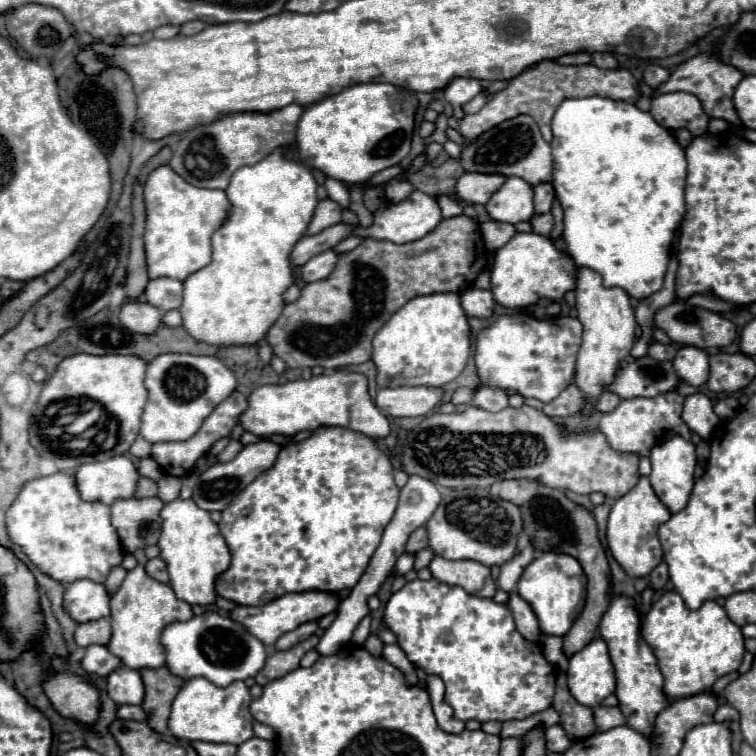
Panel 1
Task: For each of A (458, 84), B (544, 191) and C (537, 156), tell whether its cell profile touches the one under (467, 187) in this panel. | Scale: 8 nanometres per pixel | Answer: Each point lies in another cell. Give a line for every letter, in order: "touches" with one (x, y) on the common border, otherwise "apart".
A: apart
B: apart
C: touches (487, 173)

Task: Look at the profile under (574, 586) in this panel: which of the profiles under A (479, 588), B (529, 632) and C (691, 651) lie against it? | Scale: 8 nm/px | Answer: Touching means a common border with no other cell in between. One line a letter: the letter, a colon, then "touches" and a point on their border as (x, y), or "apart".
A: apart
B: touches (532, 610)
C: apart

